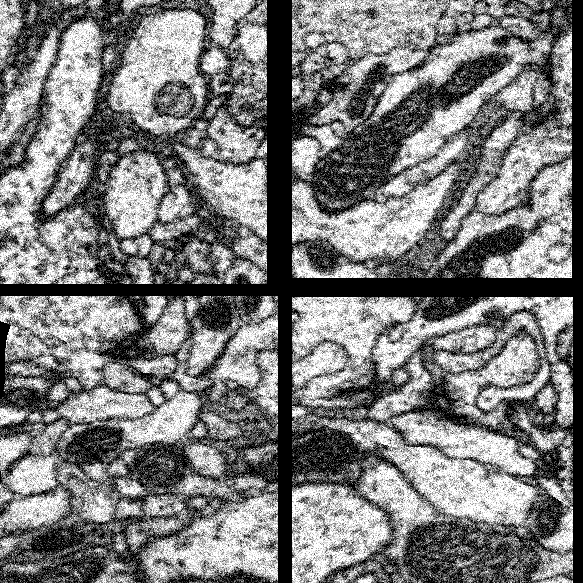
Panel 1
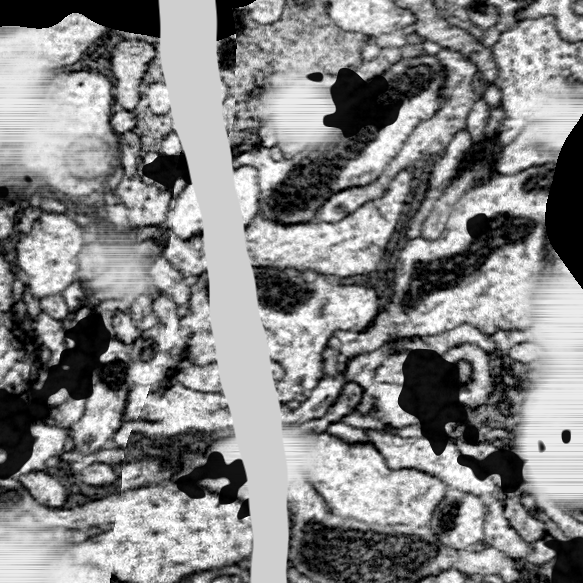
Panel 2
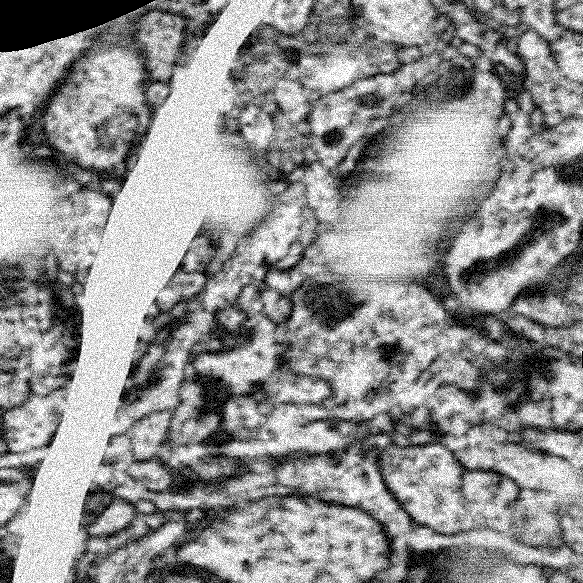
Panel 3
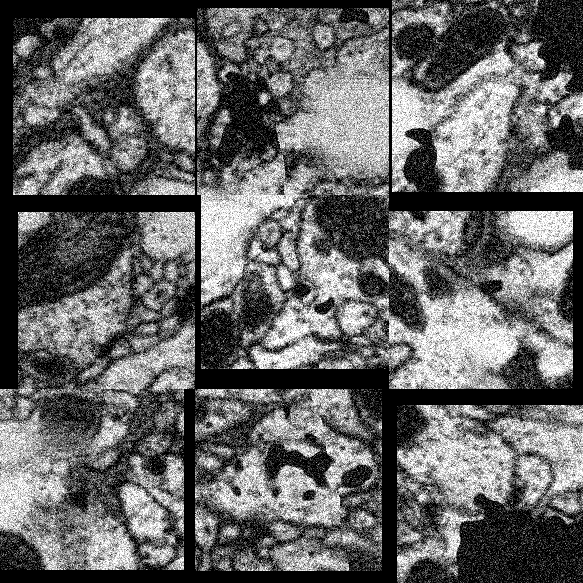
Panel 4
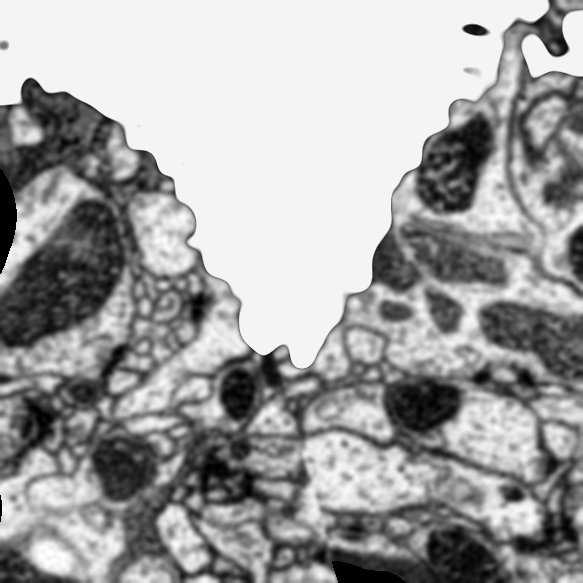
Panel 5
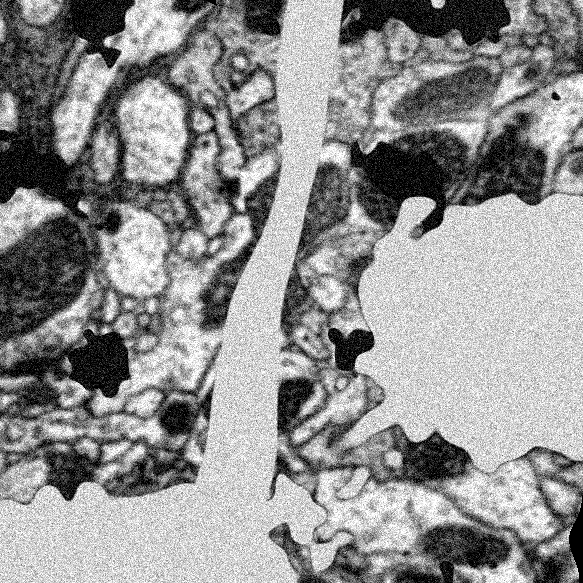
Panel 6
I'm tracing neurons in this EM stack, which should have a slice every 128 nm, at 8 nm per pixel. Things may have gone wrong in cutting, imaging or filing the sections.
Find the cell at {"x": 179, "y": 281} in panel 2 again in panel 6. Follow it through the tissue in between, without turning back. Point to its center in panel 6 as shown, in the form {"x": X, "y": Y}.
{"x": 329, "y": 294}

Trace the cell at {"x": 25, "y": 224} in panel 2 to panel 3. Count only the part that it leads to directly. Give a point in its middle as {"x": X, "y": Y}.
{"x": 68, "y": 187}

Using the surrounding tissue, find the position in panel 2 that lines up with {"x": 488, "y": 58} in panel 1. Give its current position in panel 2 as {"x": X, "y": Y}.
{"x": 421, "y": 91}

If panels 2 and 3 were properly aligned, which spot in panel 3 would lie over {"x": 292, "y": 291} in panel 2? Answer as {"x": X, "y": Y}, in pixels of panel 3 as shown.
{"x": 338, "y": 307}

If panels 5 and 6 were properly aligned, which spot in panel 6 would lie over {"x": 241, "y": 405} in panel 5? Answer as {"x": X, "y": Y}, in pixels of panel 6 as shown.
{"x": 176, "y": 428}

